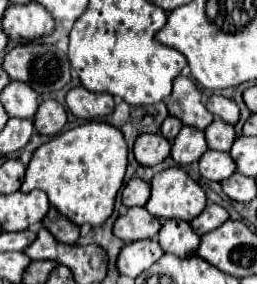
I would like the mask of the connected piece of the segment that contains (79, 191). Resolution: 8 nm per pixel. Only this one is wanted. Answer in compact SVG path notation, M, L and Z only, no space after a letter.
M87 122L87 124L81 124L69 132L63 132L59 136L51 138L47 144L39 146L33 152L33 158L27 166L27 172L25 172L25 178L21 184L21 192L43 190L49 196L49 204L53 208L57 208L59 214L63 214L69 222L73 222L75 226L91 224L93 228L97 228L97 226L105 224L105 220L113 212L115 196L123 184L125 166L127 166L127 144L125 144L123 134L119 134L119 130L111 124Z

